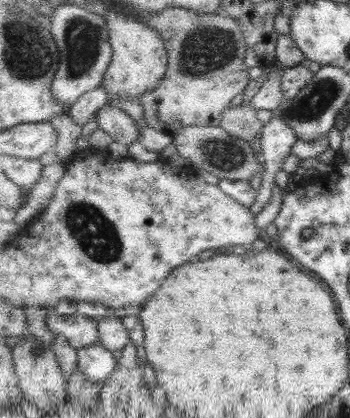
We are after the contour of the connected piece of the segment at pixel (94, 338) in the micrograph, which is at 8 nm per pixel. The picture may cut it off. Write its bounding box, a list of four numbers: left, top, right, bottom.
[45,310,101,350]

